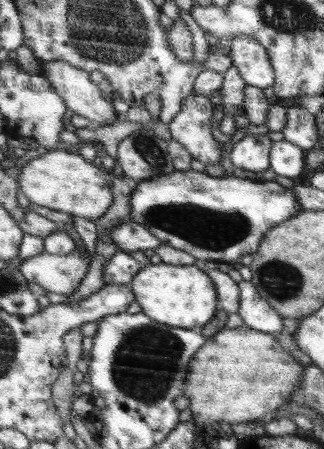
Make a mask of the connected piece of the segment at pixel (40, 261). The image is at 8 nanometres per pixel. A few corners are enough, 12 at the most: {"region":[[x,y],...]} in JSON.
{"region":[[77,245],[70,255],[44,251],[19,270],[46,292],[68,295],[88,272]]}

